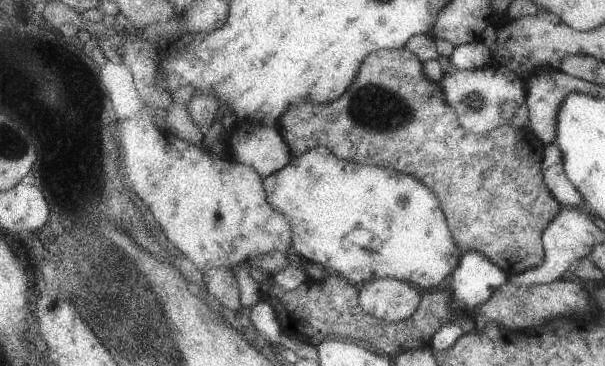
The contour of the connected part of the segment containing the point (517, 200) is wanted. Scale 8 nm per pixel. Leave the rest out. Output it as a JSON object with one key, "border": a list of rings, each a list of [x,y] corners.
{"border":[[[403,47],[395,50],[379,50],[375,53],[371,53],[365,61],[361,69],[359,69],[359,75],[353,79],[351,87],[341,95],[341,99],[333,101],[333,103],[322,104],[315,103],[311,99],[291,99],[287,111],[285,111],[285,119],[289,121],[279,121],[279,129],[281,129],[282,136],[290,145],[292,154],[295,157],[299,155],[305,155],[307,151],[317,146],[328,147],[331,151],[338,155],[341,159],[347,161],[354,161],[363,165],[374,165],[379,167],[393,167],[401,173],[409,173],[417,179],[421,179],[423,183],[427,184],[427,187],[437,195],[437,199],[441,201],[441,207],[447,216],[450,223],[451,231],[453,232],[455,243],[459,245],[461,249],[461,255],[467,255],[469,251],[479,251],[483,253],[485,257],[489,257],[493,263],[496,263],[506,271],[512,278],[514,276],[523,276],[526,271],[537,269],[543,265],[545,261],[546,251],[543,244],[543,231],[547,229],[547,225],[561,213],[563,206],[553,193],[550,193],[549,187],[545,183],[545,177],[543,173],[543,158],[544,158],[544,144],[541,139],[535,135],[535,133],[528,129],[521,129],[521,127],[513,127],[513,125],[501,126],[494,129],[490,135],[475,133],[469,133],[459,121],[459,113],[457,109],[447,102],[445,95],[443,95],[443,89],[439,85],[440,81],[431,81],[427,79],[425,75],[425,64],[411,52]]]}

